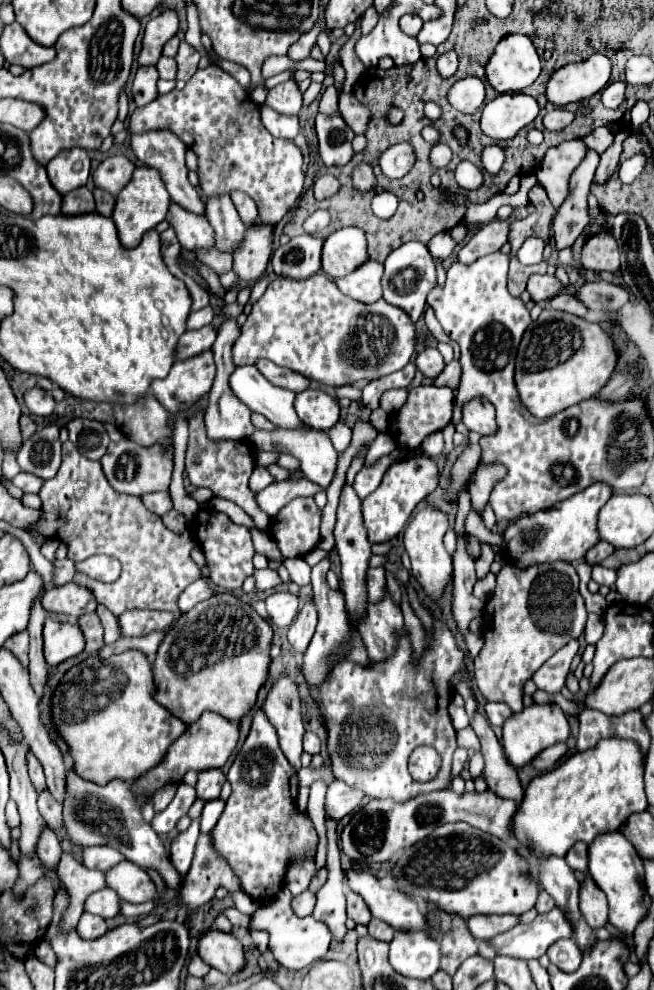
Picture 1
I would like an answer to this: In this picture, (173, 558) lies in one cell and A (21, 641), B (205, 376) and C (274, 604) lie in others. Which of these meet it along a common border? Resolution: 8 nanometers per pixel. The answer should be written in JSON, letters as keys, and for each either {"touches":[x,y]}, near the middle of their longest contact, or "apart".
{"A":"apart","B":"apart","C":"apart"}

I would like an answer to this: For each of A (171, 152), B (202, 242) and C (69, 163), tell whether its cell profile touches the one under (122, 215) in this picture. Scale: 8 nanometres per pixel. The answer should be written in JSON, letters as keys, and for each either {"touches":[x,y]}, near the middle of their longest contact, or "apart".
{"A":{"touches":[160,178]},"B":{"touches":[168,210]},"C":"apart"}

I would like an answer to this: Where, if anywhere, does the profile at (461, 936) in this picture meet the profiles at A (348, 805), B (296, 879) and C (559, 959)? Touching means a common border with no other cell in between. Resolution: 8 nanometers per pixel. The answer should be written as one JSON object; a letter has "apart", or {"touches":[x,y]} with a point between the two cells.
{"A":"apart","B":"apart","C":"apart"}

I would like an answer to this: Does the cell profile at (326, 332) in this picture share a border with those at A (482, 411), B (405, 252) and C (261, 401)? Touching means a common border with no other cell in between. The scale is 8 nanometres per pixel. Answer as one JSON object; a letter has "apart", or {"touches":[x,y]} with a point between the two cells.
{"A":"apart","B":{"touches":[401,309]},"C":{"touches":[246,365]}}

